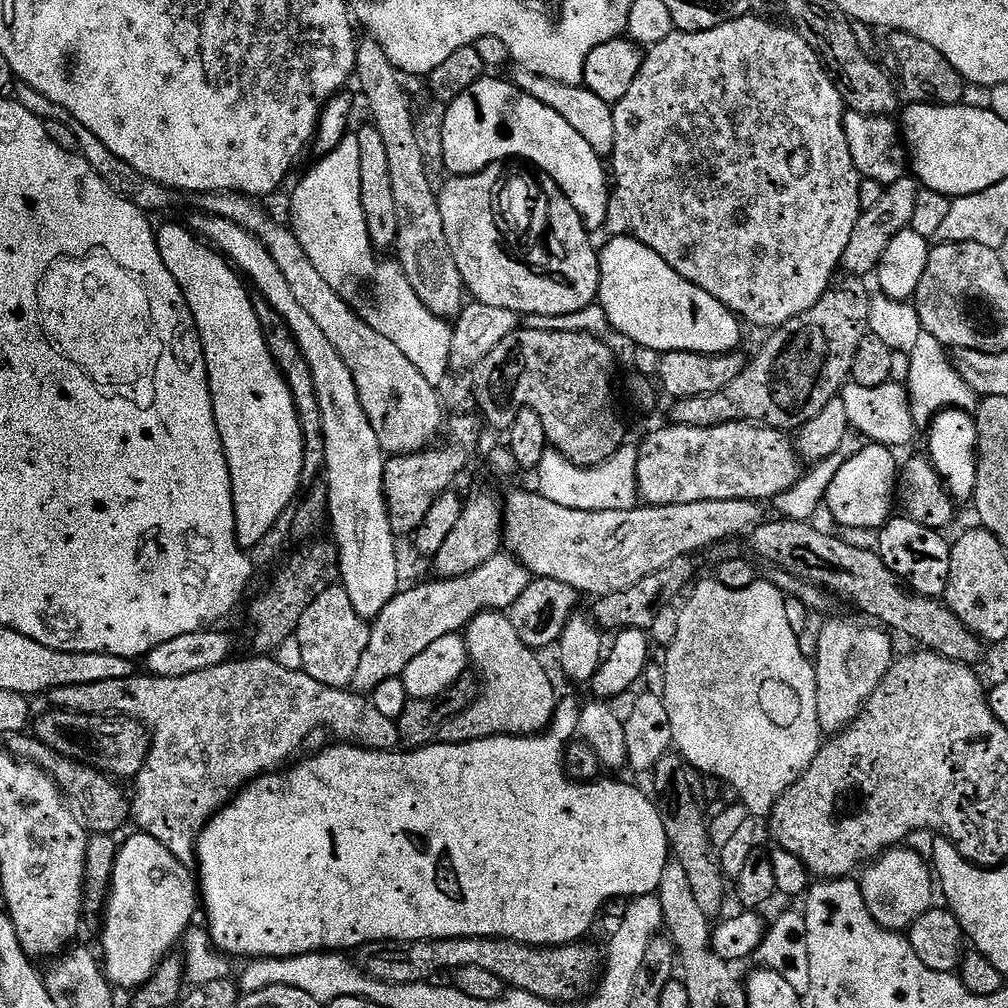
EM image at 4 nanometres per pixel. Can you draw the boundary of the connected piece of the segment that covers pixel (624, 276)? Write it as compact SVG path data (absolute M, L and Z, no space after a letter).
M629 234L613 237L607 241L605 248L599 249L600 290L598 304L605 311L608 327L611 331L626 334L634 338L638 346L646 346L658 353L696 352L702 356L722 356L737 351L740 344L741 321L722 302L682 278L669 264L662 262L650 246Z

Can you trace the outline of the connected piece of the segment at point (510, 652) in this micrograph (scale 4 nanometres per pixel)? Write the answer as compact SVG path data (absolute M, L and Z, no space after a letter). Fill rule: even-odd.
M483 612L474 617L466 629L466 643L468 646L468 659L473 669L480 672L504 672L504 684L500 680L488 680L479 689L478 695L472 705L451 720L444 721L438 733L439 743L442 744L469 744L482 738L491 736L534 736L544 731L552 722L556 714L558 695L544 664L539 660L537 653L527 648L518 638L518 630L514 630L511 619L502 612Z

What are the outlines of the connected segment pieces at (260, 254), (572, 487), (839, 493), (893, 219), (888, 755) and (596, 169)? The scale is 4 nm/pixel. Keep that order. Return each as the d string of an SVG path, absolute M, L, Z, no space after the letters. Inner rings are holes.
M207 214L197 215L194 232L197 237L203 238L221 256L227 258L234 265L237 272L253 289L257 288L259 299L266 301L280 317L283 327L290 330L292 337L298 342L298 350L304 355L306 366L310 366L310 374L314 378L314 390L318 394L318 410L322 410L322 430L324 431L324 470L328 476L327 519L332 524L334 543L340 549L340 579L339 583L350 596L354 610L363 618L374 618L391 602L397 594L400 584L400 560L396 557L396 543L398 537L390 526L388 517L388 503L384 497L384 462L386 454L381 450L378 436L366 418L366 410L362 410L362 402L358 398L358 386L354 386L354 374L342 362L342 354L334 350L330 338L322 334L318 322L302 310L298 298L290 291L282 270L278 270L278 262L266 250L264 243L256 236L251 236L246 230L226 218L218 218Z
M626 442L604 464L596 468L579 468L563 456L561 452L548 450L538 469L540 475L539 495L550 502L570 510L582 512L609 512L610 510L630 510L637 507L636 467L638 466L639 447Z
M869 443L856 454L850 454L838 475L834 478L825 499L825 505L833 518L842 526L852 530L877 531L885 526L891 519L892 506L896 504L896 493L899 485L899 459L896 460L895 451L881 444Z
M905 178L885 187L878 206L861 211L858 226L854 226L854 234L850 234L850 246L846 246L843 271L848 271L852 276L871 277L875 273L882 262L882 254L886 254L886 246L894 242L899 232L909 231L913 227L912 219L920 204L920 192L922 193L921 185L915 179Z
M916 650L913 656L908 656L905 660L897 659L884 675L884 679L880 681L880 685L872 692L872 697L869 698L864 709L860 712L860 717L848 725L843 735L839 738L829 739L832 741L829 744L827 741L821 747L819 754L814 758L814 762L806 770L806 774L802 774L798 783L790 786L790 790L786 790L786 794L774 806L770 823L772 823L772 836L776 839L775 847L785 848L787 852L794 854L794 858L802 861L813 877L820 880L842 880L859 873L865 865L883 856L885 852L903 845L908 837L913 836L915 832L927 830L930 822L934 822L936 819L934 818L934 802L928 793L924 748L931 749L938 742L942 742L942 738L946 738L948 732L975 729L977 727L976 720L981 720L984 723L981 725L984 726L991 725L988 723L993 723L994 720L991 707L986 703L986 688L984 692L983 686L976 681L976 676L972 672L975 671L967 664L959 664L946 659L945 656L940 656L937 652L927 650Z
M491 78L474 82L474 86L466 90L466 94L459 96L453 104L447 105L443 112L444 125L440 128L440 152L444 155L444 164L452 176L473 176L483 168L490 168L501 162L527 162L533 169L543 173L564 195L564 199L570 202L570 206L574 206L574 210L580 216L580 224L587 228L589 233L596 234L603 229L610 199L608 193L610 176L606 171L605 161L590 146L590 142L586 142L586 138L582 138L582 134L578 134L578 130L574 130L574 126L570 126L566 118L562 118L562 114L554 114L550 106L520 91L515 83L508 81L507 84L504 80L491 80Z

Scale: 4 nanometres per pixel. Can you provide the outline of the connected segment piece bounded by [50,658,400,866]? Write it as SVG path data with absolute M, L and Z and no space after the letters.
M233 658L227 664L219 664L205 672L195 672L194 674L186 674L186 678L162 678L151 674L133 674L126 678L118 678L114 682L94 682L90 686L70 686L69 688L53 688L50 693L52 699L51 707L61 712L77 712L83 716L126 716L143 724L148 730L150 743L148 745L148 761L144 763L144 768L140 771L140 775L135 777L136 797L130 800L130 816L136 820L136 828L141 832L150 834L150 838L156 838L158 842L162 842L162 846L166 846L166 850L170 850L170 854L174 854L174 858L178 858L178 862L184 865L192 866L197 863L196 845L200 843L200 835L204 833L204 828L212 821L212 817L223 808L228 807L237 795L244 791L252 781L258 777L270 772L275 772L281 766L287 765L292 755L299 750L304 744L304 739L311 734L315 728L320 728L325 724L330 731L337 737L337 741L351 744L354 748L367 748L370 752L391 752L400 744L400 730L397 721L386 718L372 705L371 699L367 695L357 694L352 690L342 688L331 688L324 686L320 682L316 682L304 671L291 672L285 667L280 666L274 658L252 658L256 660L240 660Z

